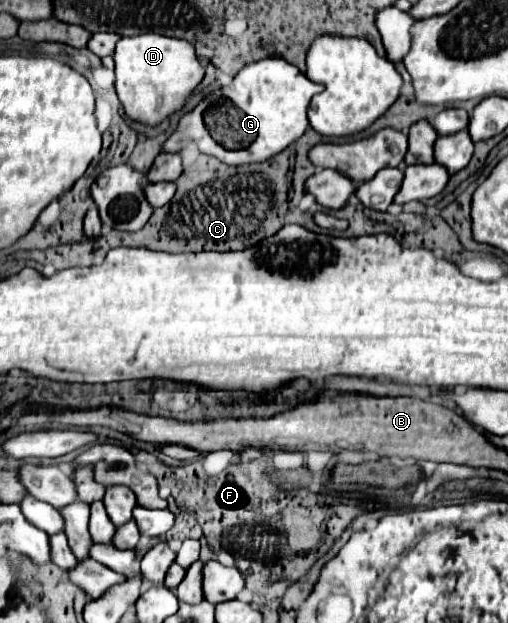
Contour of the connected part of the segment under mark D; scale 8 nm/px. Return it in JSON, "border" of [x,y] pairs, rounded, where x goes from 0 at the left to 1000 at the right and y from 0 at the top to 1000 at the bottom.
{"border":[[[317,55],[238,61],[222,93],[230,119],[226,141],[246,183],[285,202],[309,202],[337,183],[352,180],[404,122],[404,112],[368,64],[329,61]]]}

